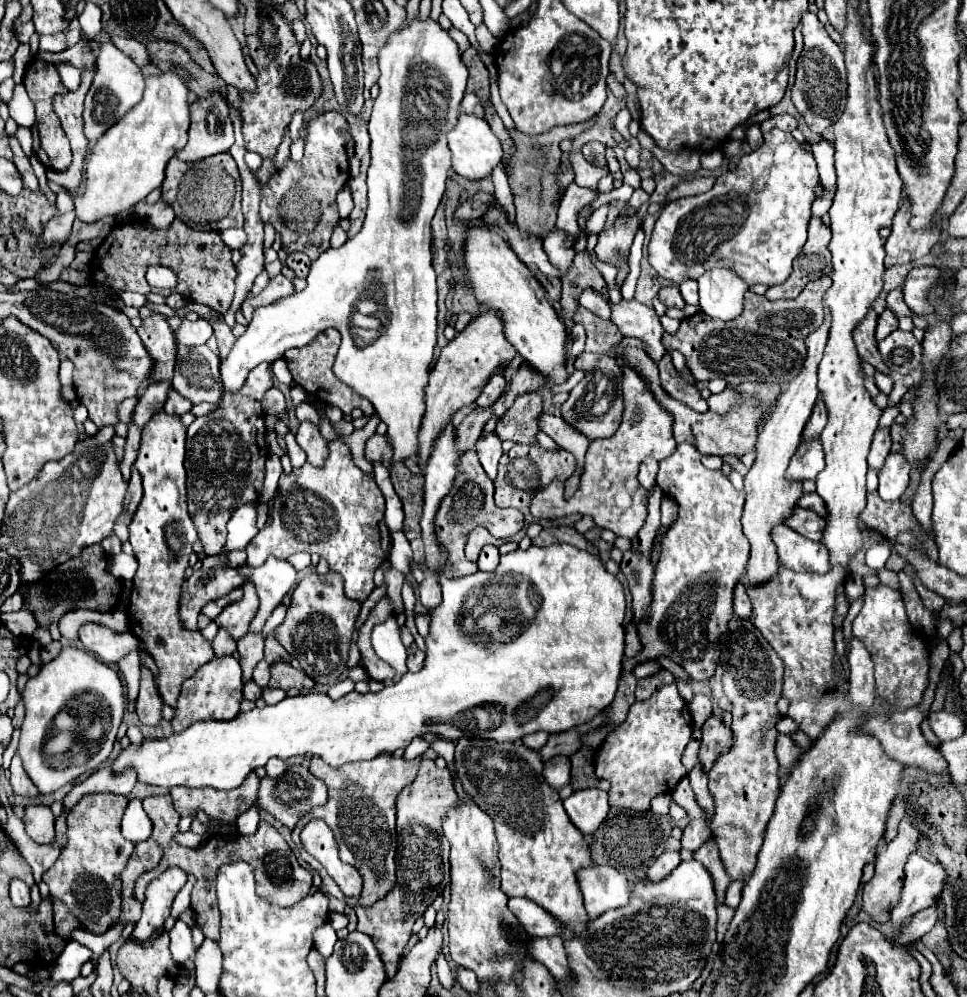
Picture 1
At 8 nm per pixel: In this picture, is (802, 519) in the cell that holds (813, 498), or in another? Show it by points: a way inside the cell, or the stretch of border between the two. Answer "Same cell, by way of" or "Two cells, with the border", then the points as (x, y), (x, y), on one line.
Two cells, with the border (797, 507), (815, 511), (816, 513), (818, 513), (818, 515), (820, 515), (820, 517), (822, 517), (822, 519), (826, 520)

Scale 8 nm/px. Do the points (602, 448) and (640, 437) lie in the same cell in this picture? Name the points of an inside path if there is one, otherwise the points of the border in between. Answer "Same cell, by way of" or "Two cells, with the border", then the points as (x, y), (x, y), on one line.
Same cell, by way of (608, 444)

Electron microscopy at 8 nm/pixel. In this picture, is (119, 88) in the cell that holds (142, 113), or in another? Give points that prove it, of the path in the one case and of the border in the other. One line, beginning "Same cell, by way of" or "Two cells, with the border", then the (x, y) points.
Two cells, with the border (90, 145), (96, 144), (96, 141), (114, 123), (117, 123), (131, 108), (140, 103), (145, 91), (145, 78)

